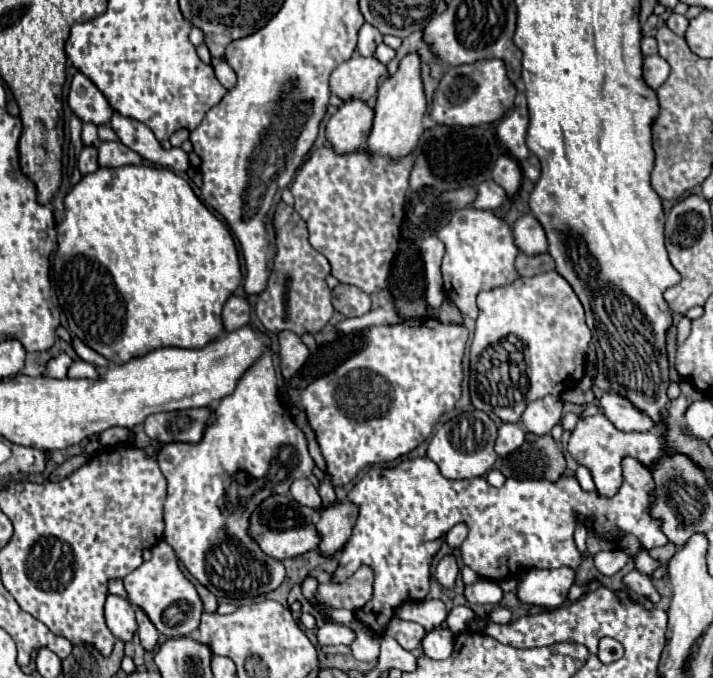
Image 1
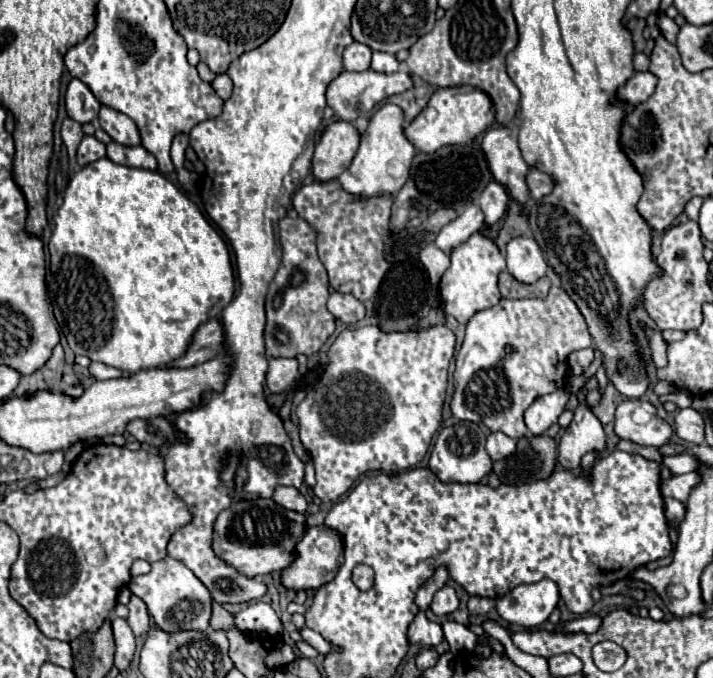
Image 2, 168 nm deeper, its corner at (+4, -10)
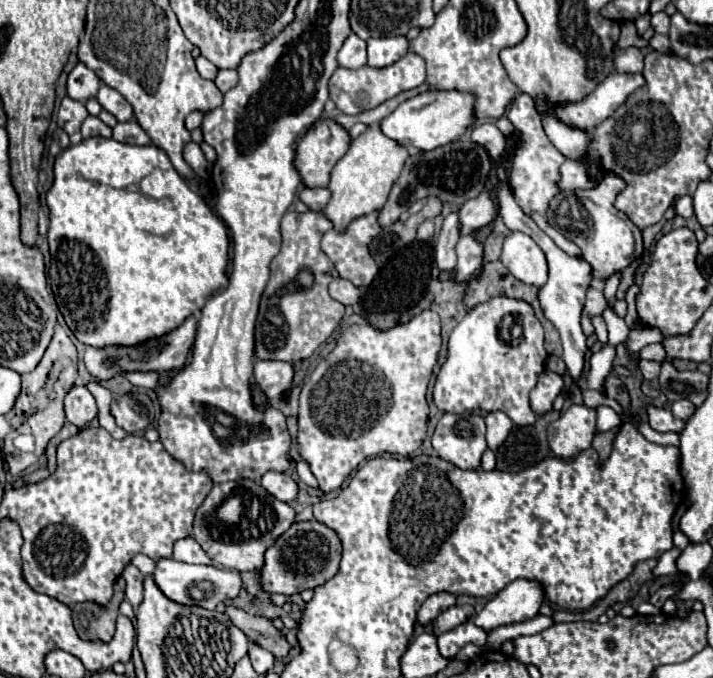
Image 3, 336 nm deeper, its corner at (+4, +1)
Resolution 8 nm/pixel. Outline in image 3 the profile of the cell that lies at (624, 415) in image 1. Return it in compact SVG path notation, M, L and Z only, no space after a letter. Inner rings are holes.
M647 405L647 419L649 419L649 425L659 433L665 433L665 431L679 433L685 427L685 423L681 419L673 417L673 413L669 409L655 407L655 405Z

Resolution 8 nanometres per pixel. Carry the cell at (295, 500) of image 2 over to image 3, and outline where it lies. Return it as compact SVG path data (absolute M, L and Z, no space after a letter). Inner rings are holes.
M279 471L265 473L263 479L261 479L261 485L273 497L277 497L279 501L287 501L287 503L291 503L297 497L297 493L299 493L299 487L297 487L295 479L289 477L287 473L279 473Z

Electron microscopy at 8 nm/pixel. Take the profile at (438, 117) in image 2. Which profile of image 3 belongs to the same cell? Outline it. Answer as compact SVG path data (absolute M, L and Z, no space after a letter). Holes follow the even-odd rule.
M429 89L421 95L403 101L389 117L381 121L381 129L389 139L395 139L405 147L417 147L421 151L431 151L445 143L451 143L473 125L473 93L461 93L457 89Z

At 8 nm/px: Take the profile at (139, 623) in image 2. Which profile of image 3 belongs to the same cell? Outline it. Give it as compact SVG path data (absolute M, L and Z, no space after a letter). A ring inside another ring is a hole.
M127 565L125 571L123 571L123 577L127 581L127 591L125 591L125 597L127 601L133 605L133 607L139 607L141 605L141 597L143 597L143 573L135 567L135 565Z

